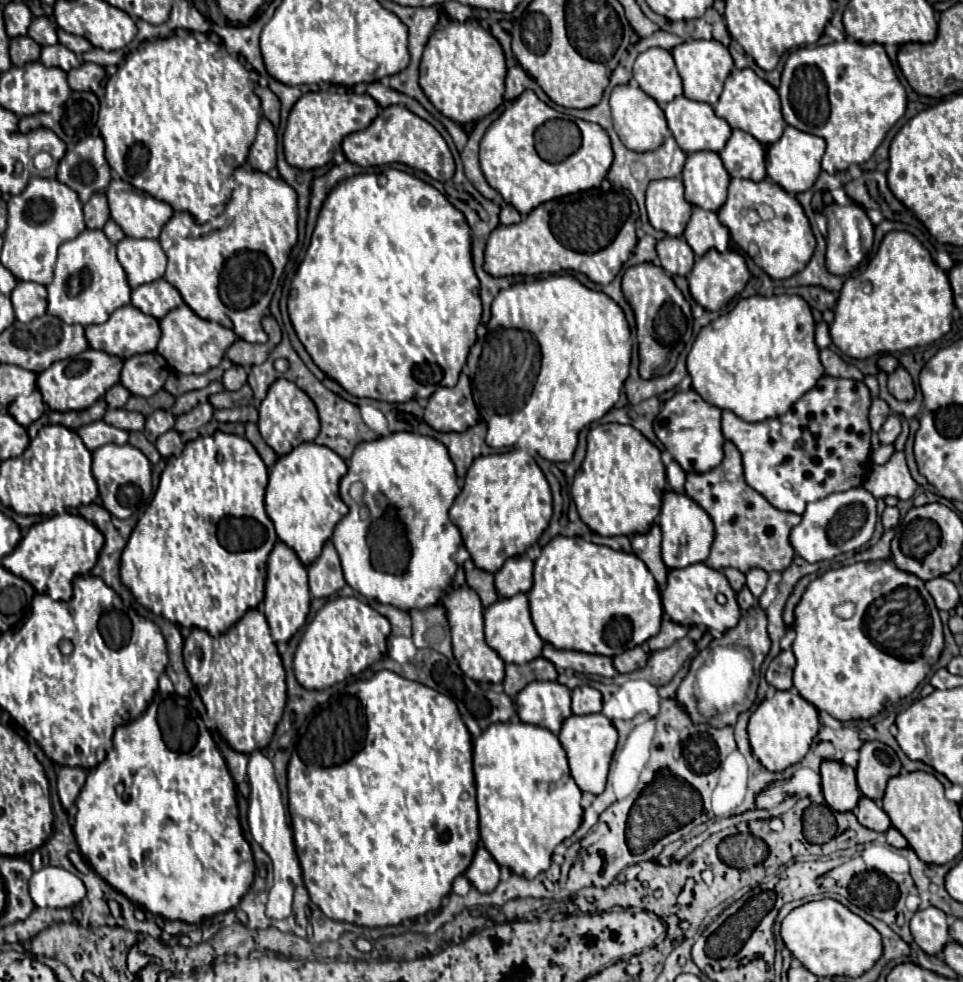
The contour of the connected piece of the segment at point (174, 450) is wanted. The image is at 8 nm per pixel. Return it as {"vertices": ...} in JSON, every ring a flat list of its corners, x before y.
{"vertices":[[170,429,166,431,166,435,160,435,156,441,156,449,160,451,162,457,172,457,172,455,180,455,184,449,184,443,180,441,180,433]]}

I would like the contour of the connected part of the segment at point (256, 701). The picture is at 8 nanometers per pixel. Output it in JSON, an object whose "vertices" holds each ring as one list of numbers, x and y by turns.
{"vertices":[[260,609,246,611,246,615,220,637,192,629,184,641,184,663,206,705,208,717,228,745,240,753,264,749,274,735,287,701,282,659,270,637,264,613]]}

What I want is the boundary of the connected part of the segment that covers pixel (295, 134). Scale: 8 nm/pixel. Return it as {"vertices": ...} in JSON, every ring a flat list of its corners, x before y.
{"vertices":[[330,89,308,91,294,103,286,133,284,133,284,153,286,161,300,169,316,169,332,161,332,155,340,149,342,139,348,133,360,131,372,123,378,115,378,103,370,95,358,93,338,93]]}

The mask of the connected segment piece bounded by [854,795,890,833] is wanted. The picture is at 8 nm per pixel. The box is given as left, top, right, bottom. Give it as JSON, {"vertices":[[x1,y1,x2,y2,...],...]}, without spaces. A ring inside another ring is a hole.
{"vertices":[[864,795,860,797,858,807,854,809,854,813,856,813,858,821,860,821,864,827,872,829,872,831,880,831,880,833,884,833,884,831,890,827,890,819,888,819,888,815,884,813,884,809,878,807,876,801,866,799]]}

